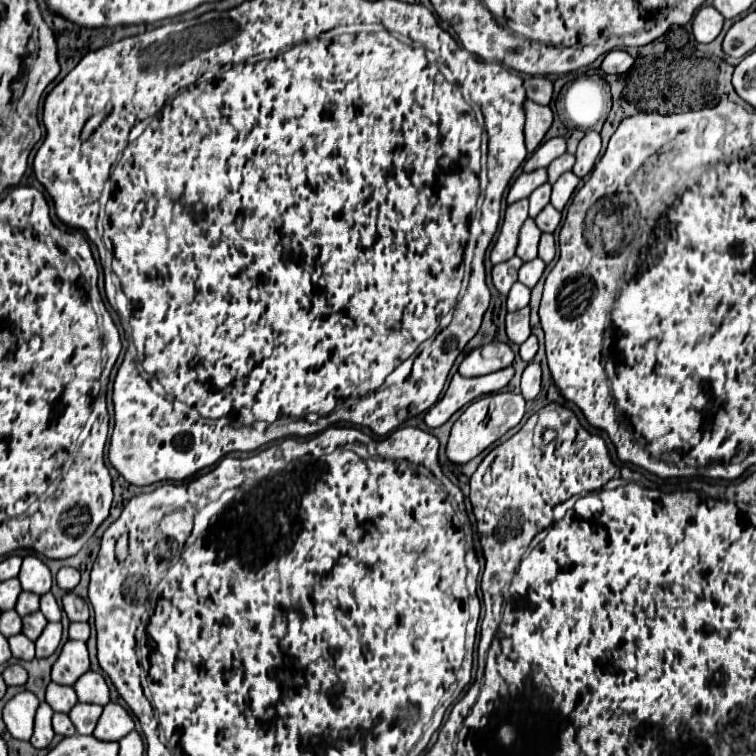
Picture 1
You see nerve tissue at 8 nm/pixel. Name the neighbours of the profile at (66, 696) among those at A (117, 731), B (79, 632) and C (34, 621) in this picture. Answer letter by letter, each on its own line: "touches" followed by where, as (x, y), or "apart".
A: apart
B: apart
C: apart

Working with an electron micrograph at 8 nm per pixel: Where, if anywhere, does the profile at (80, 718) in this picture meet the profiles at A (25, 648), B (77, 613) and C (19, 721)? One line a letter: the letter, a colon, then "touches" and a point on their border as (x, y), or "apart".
A: apart
B: apart
C: apart

